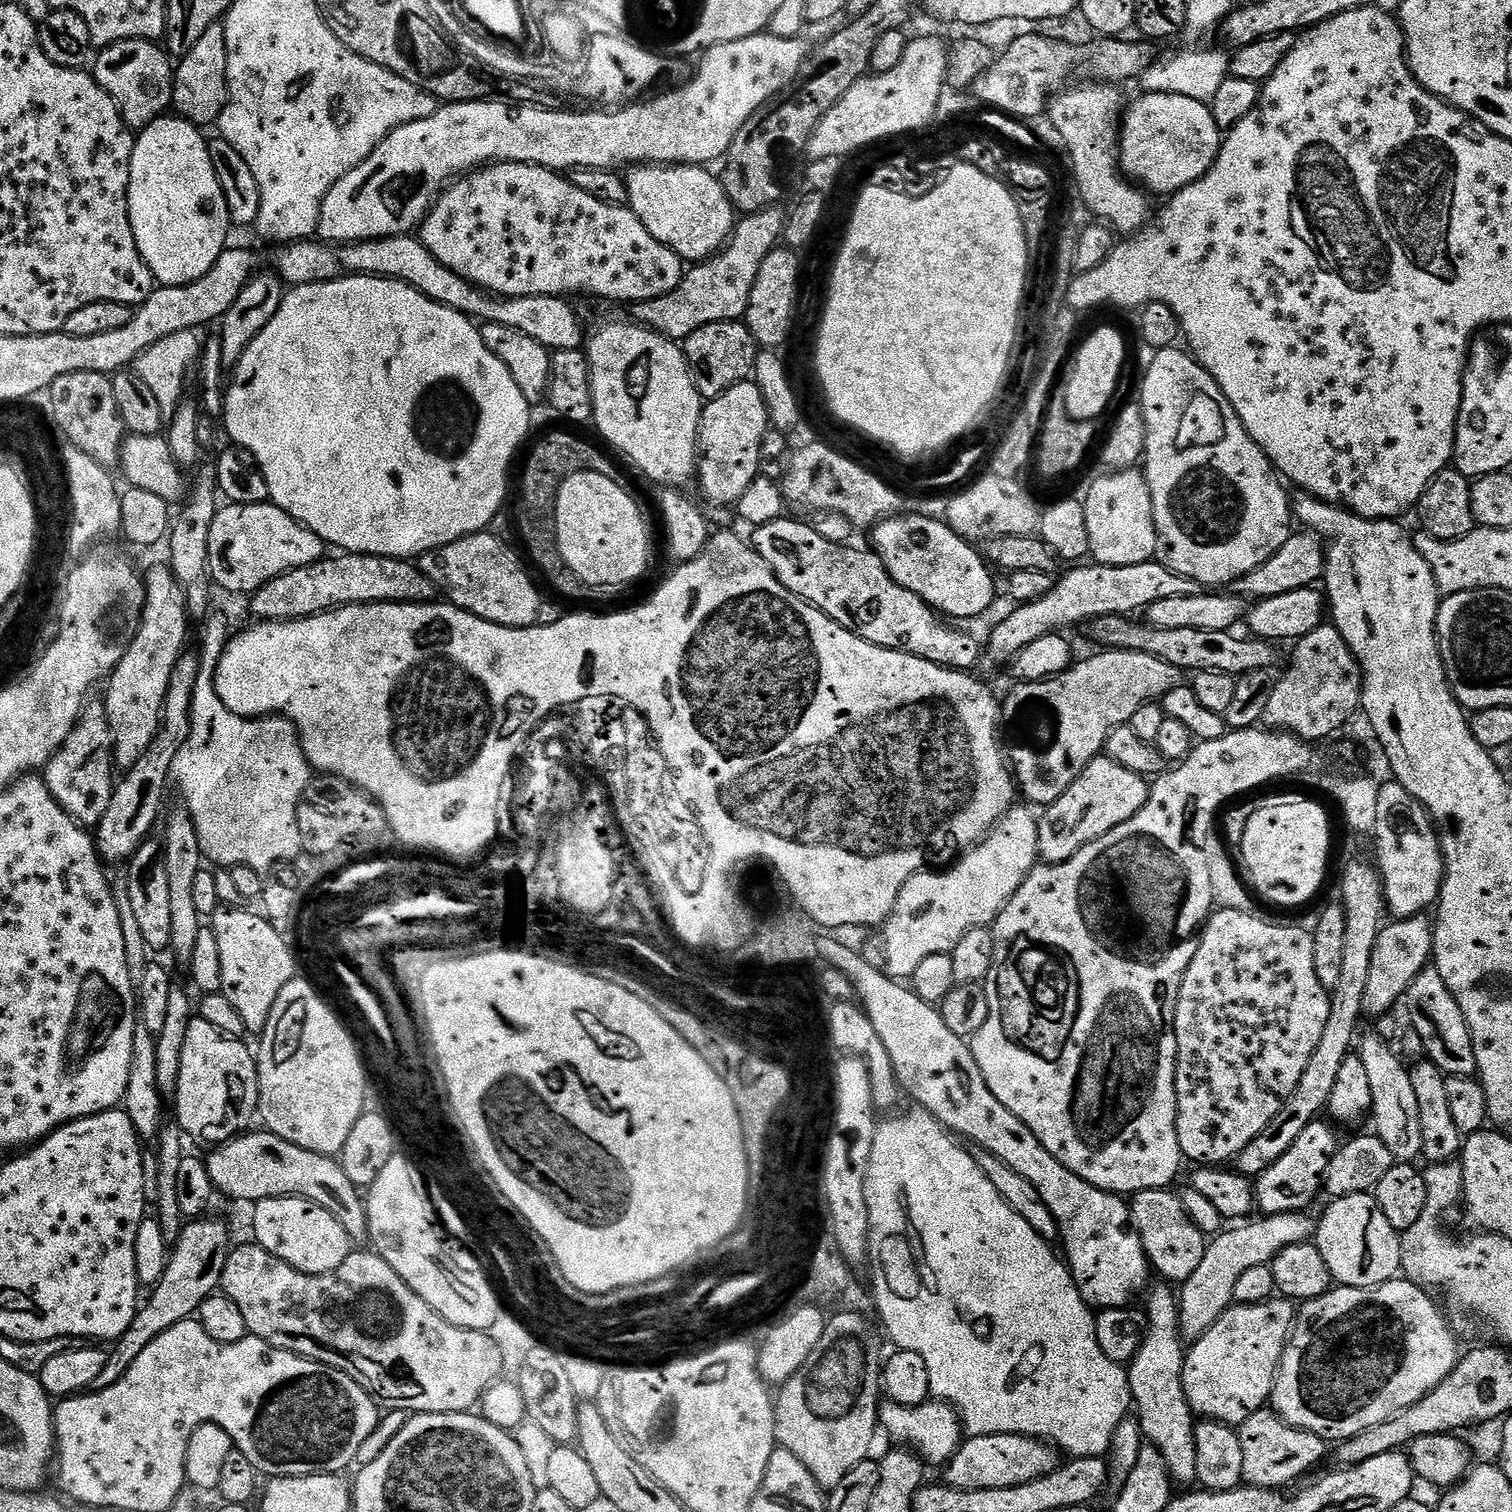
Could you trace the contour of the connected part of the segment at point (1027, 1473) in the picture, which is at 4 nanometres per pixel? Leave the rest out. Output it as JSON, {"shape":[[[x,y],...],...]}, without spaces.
{"shape":[[[990,1434],[968,1436],[943,1469],[943,1483],[958,1490],[1002,1490],[1010,1486],[1022,1486],[1050,1474],[1062,1463],[1053,1445],[1036,1440],[1032,1436],[1014,1434]]]}

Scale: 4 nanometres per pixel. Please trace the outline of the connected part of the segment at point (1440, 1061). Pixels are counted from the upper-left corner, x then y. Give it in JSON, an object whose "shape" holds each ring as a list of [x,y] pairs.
{"shape":[[[1434,966],[1423,968],[1408,988],[1406,1005],[1408,1016],[1412,1019],[1412,1028],[1424,1047],[1423,1055],[1438,1066],[1445,1077],[1476,1076],[1476,1059],[1474,1058],[1474,1042],[1470,1034],[1470,1026],[1462,1014],[1462,1006],[1454,1002],[1454,994],[1446,987],[1442,974]]]}

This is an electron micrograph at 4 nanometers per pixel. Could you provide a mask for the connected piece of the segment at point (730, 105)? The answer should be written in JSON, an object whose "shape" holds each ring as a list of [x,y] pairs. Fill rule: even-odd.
{"shape":[[[765,30],[753,36],[738,38],[734,42],[716,44],[713,48],[703,49],[699,57],[700,65],[689,84],[684,84],[657,100],[645,99],[615,110],[604,110],[608,112],[560,112],[556,108],[514,104],[503,98],[461,104],[445,103],[437,107],[430,118],[422,118],[418,122],[395,128],[374,149],[370,158],[366,158],[358,166],[354,166],[350,174],[334,182],[320,207],[316,227],[319,239],[330,244],[356,244],[359,240],[377,240],[415,233],[436,203],[437,196],[449,182],[486,164],[518,162],[542,166],[561,174],[571,173],[574,168],[624,170],[629,166],[645,164],[712,166],[715,160],[717,163],[727,156],[730,142],[734,142],[734,134],[738,134],[738,130],[742,130],[742,126],[750,122],[755,112],[771,105],[772,96],[779,97],[787,93],[801,79],[800,71],[805,71],[806,68],[806,51],[804,52],[802,41],[800,36],[778,38]]]}

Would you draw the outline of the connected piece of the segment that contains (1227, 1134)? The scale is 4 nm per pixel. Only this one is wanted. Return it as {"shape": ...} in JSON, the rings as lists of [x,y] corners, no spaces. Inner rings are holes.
{"shape":[[[1221,908],[1209,916],[1204,931],[1200,934],[1200,945],[1194,954],[1194,962],[1186,970],[1182,978],[1182,986],[1176,1003],[1176,1129],[1178,1130],[1178,1146],[1180,1155],[1185,1161],[1193,1160],[1196,1166],[1224,1166],[1235,1161],[1237,1156],[1270,1126],[1274,1114],[1282,1110],[1282,1106],[1298,1090],[1298,1082],[1310,1063],[1310,1054],[1322,1039],[1322,1029],[1326,1026],[1329,993],[1320,987],[1314,962],[1312,961],[1312,942],[1310,932],[1304,928],[1295,928],[1292,924],[1271,924],[1268,920],[1260,920],[1259,915],[1242,914],[1238,910]]]}

